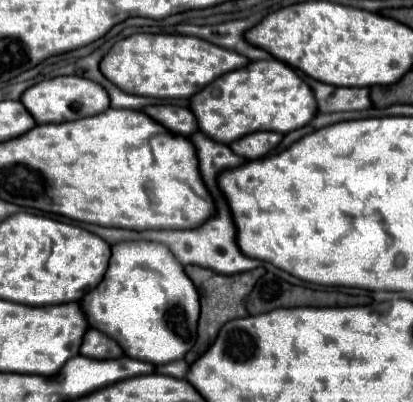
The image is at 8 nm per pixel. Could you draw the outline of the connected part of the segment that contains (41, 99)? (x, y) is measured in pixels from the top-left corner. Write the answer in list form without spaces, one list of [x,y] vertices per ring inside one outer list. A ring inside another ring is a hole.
[[[76,75],[40,81],[26,89],[20,101],[32,113],[36,123],[62,123],[68,119],[82,119],[88,115],[98,115],[100,111],[106,111],[110,107],[110,97],[104,87],[100,87],[100,83]]]

